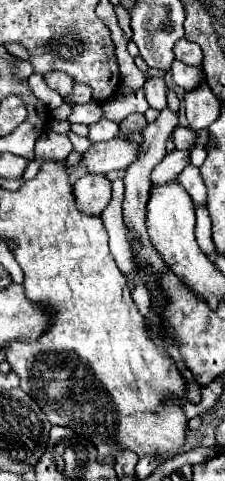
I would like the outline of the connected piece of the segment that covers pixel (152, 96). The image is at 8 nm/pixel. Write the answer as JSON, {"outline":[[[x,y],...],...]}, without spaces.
{"outline":[[[150,77],[144,83],[144,93],[146,93],[146,101],[150,103],[150,107],[162,111],[166,107],[168,101],[168,85],[164,83],[164,79],[158,77]]]}

